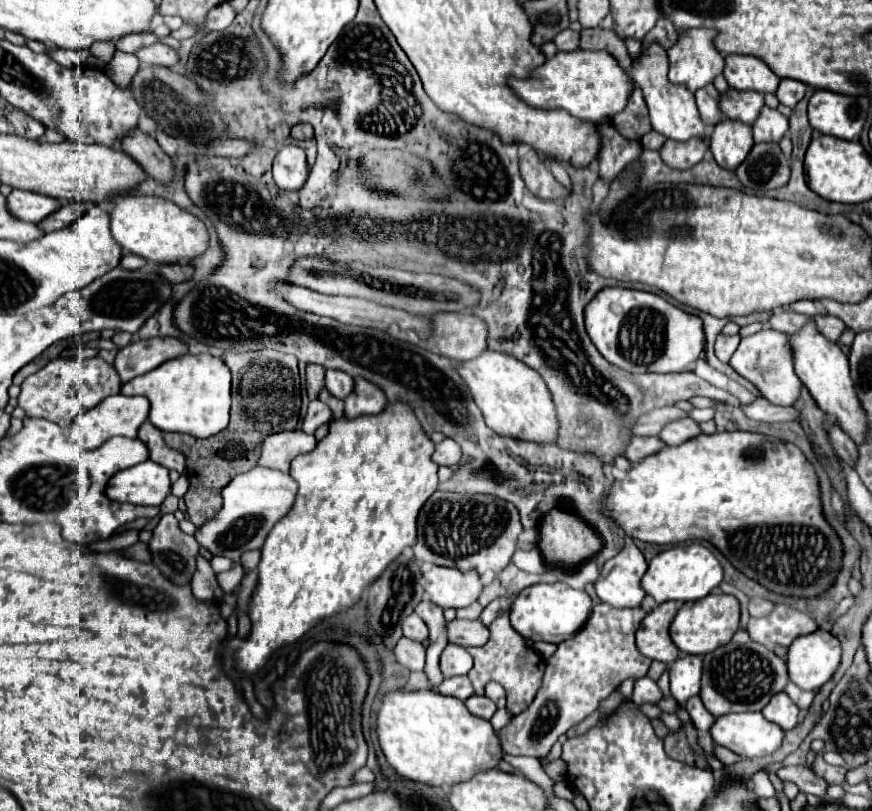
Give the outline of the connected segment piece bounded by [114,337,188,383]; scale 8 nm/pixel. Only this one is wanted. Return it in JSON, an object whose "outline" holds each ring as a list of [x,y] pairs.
{"outline":[[[152,337],[152,339],[138,339],[122,347],[114,359],[114,369],[120,375],[122,383],[144,375],[164,361],[176,359],[188,353],[188,347],[174,337]]]}

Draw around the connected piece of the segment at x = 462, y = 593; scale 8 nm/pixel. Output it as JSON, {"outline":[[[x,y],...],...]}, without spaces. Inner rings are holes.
{"outline":[[[432,567],[424,573],[424,591],[428,599],[442,609],[458,609],[474,603],[484,585],[476,571],[460,573],[448,567]]]}

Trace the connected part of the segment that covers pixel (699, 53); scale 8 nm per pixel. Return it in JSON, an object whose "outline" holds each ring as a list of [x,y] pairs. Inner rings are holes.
{"outline":[[[690,29],[680,35],[678,43],[668,49],[670,83],[684,85],[696,93],[722,75],[724,57],[714,49],[712,39],[714,31],[710,29]]]}

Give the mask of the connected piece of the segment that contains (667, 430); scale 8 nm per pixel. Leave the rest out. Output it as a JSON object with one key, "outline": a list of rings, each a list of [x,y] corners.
{"outline":[[[686,417],[686,419],[676,419],[672,423],[666,423],[664,429],[658,433],[658,439],[662,439],[666,445],[680,445],[696,435],[700,435],[698,423]]]}

